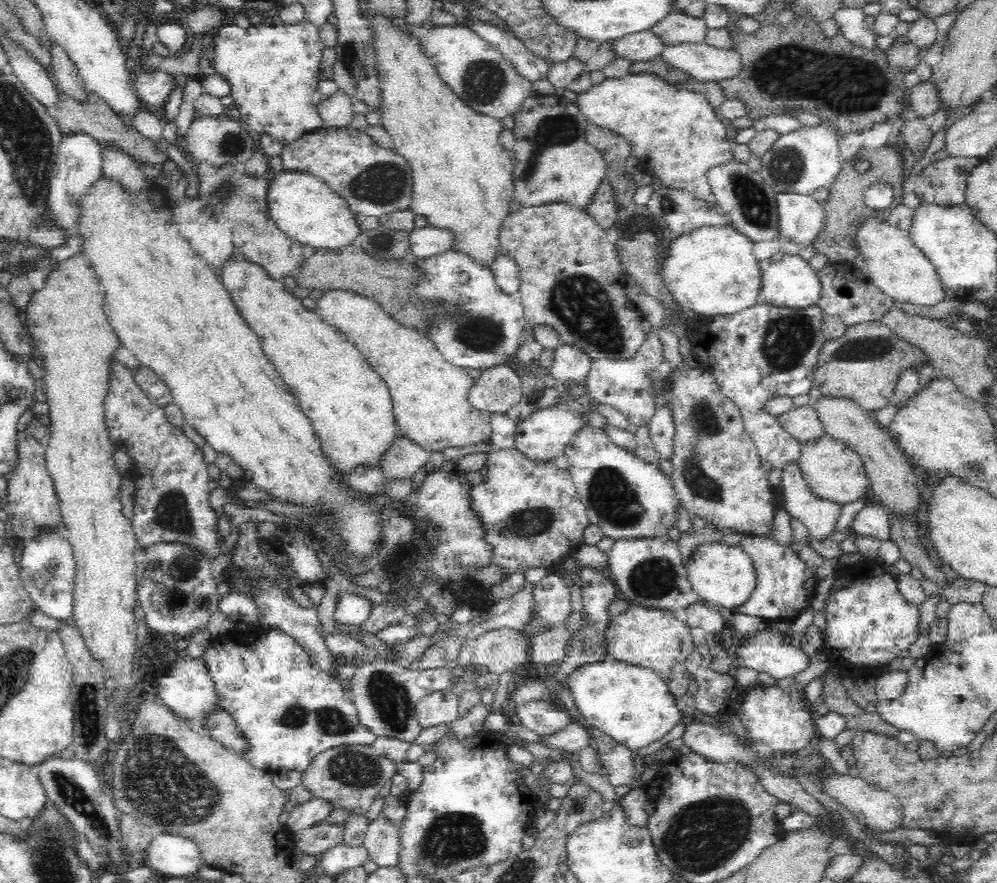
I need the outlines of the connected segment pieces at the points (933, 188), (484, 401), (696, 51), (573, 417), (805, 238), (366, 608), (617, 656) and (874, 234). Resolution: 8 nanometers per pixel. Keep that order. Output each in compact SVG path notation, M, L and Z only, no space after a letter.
M959 157L932 161L915 178L914 193L922 203L962 204L970 172L981 162L981 159L963 160Z
M496 365L482 371L469 391L473 408L491 414L507 414L523 396L521 377L510 366Z
M706 43L668 45L660 56L666 63L692 74L698 82L730 80L742 72L742 57L734 48L721 49Z
M570 380L564 386L564 390L558 393L559 396L560 400L554 405L534 410L522 424L516 426L515 448L530 459L554 460L560 454L564 454L566 446L583 430L582 428L589 426L586 414L596 412L596 408L600 406L600 402L592 397L585 382L581 384Z
M777 193L778 222L780 234L792 239L794 243L802 247L810 247L816 244L816 238L826 230L826 211L812 195L796 193Z
M352 592L340 593L333 614L334 625L354 626L368 618L373 604L367 598Z
M631 606L613 617L606 630L606 650L610 659L652 669L660 675L675 697L687 696L689 677L686 662L694 648L690 628L686 622L676 619L674 611Z
M872 218L860 226L856 243L864 257L863 273L872 279L884 294L895 299L897 304L909 302L920 306L934 306L945 300L944 288L936 267L924 255L924 251L914 244L909 236L909 230L894 228L887 221Z

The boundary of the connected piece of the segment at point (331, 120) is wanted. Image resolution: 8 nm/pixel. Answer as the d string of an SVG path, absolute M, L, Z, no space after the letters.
M340 89L336 90L332 96L323 97L318 112L324 121L324 126L343 127L349 125L354 116L353 101L348 93L344 93Z

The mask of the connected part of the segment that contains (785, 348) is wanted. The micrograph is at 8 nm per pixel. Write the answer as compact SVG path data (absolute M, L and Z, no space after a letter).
M761 300L750 308L731 315L709 317L709 321L690 336L692 352L698 359L700 368L710 372L716 378L720 391L736 404L743 417L744 428L755 443L759 456L770 462L776 470L784 470L790 464L797 464L805 444L784 429L779 424L778 417L765 410L765 405L772 397L792 398L810 392L815 371L818 369L818 356L827 341L822 332L823 315L823 310L818 305L797 309L780 308Z

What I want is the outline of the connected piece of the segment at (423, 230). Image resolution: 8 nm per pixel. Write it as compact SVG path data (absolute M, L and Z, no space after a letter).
M430 224L417 227L409 233L410 252L414 258L428 258L448 252L456 244L456 233L452 229L438 228Z

